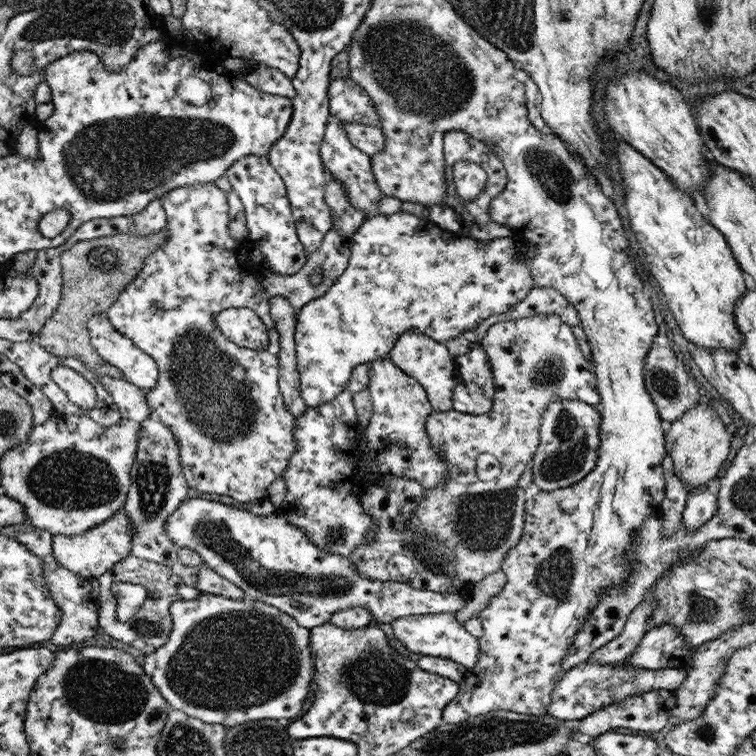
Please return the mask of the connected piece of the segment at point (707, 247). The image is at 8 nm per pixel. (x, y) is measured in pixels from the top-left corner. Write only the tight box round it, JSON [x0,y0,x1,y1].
[615,139,748,355]

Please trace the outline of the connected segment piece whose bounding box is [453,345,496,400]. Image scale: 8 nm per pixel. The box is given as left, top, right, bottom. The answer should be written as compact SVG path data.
M481 345L453 359L463 382L467 383L470 388L481 390L484 396L493 400L496 385L494 385L488 355L483 351Z

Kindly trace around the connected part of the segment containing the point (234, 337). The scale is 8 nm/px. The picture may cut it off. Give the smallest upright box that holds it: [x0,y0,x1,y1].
[215,308,269,350]

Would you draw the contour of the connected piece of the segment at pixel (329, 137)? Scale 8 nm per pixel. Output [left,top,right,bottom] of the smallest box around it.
[319,118,382,218]

